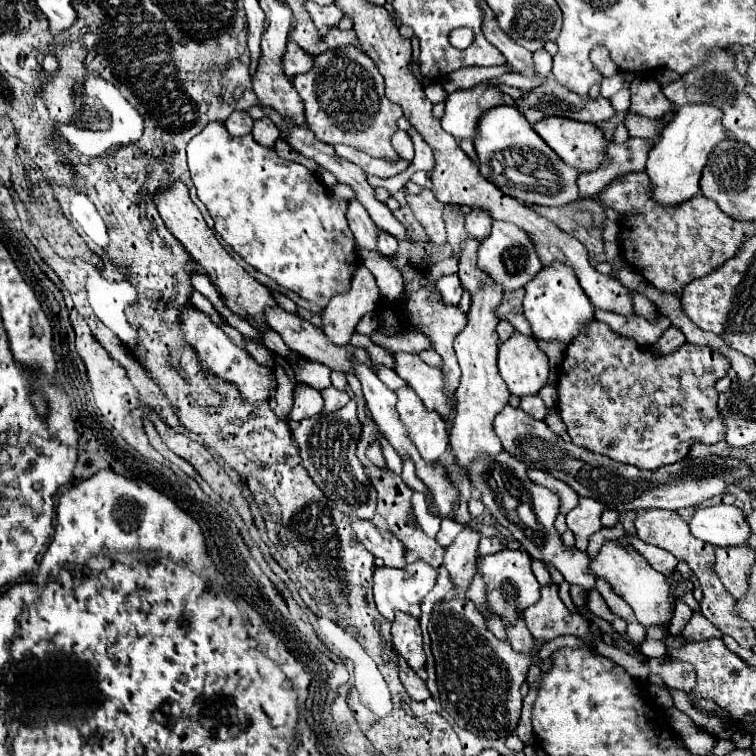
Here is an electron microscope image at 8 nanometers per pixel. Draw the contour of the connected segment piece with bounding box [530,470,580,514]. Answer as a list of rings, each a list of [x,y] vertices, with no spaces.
[[[530,470],[530,474],[532,474],[532,480],[534,480],[534,482],[540,482],[542,486],[550,488],[552,492],[556,492],[556,494],[560,496],[560,502],[562,502],[560,512],[568,514],[568,512],[578,504],[578,498],[580,498],[580,496],[578,496],[568,484],[564,484],[562,480],[556,480],[556,478],[552,478],[550,474],[540,472],[540,470]]]

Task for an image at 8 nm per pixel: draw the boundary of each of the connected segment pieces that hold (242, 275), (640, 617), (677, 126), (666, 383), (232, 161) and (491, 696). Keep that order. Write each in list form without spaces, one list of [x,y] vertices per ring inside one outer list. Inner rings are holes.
[[[174,182],[170,184],[166,190],[160,190],[156,196],[156,206],[158,206],[158,212],[160,216],[164,218],[168,230],[182,242],[182,246],[188,250],[188,254],[202,266],[202,270],[210,276],[212,284],[218,288],[218,292],[222,294],[224,298],[224,304],[226,306],[232,306],[232,310],[236,314],[244,314],[244,318],[252,320],[252,326],[258,328],[258,330],[264,330],[268,332],[270,326],[264,318],[264,310],[268,306],[276,306],[276,300],[272,296],[272,292],[262,286],[260,282],[256,282],[224,248],[222,244],[218,242],[216,234],[208,228],[206,220],[202,218],[198,206],[190,200],[188,196],[188,188],[182,184],[182,182]],[[242,310],[242,312],[238,312]]]
[[[612,538],[612,540],[606,540],[600,548],[600,552],[590,558],[590,564],[588,564],[588,574],[594,574],[594,578],[602,578],[606,580],[612,590],[624,600],[628,602],[628,606],[634,610],[634,616],[636,620],[648,628],[648,626],[666,626],[670,624],[672,616],[674,616],[674,610],[672,610],[672,598],[668,596],[668,582],[666,578],[656,572],[648,560],[636,552],[634,548],[628,550],[626,544],[622,544],[620,540]]]
[[[688,104],[680,106],[674,112],[674,118],[664,126],[660,134],[660,142],[648,154],[646,160],[646,176],[650,180],[650,198],[662,206],[678,206],[700,192],[700,174],[708,160],[712,148],[728,138],[728,132],[720,124],[720,110],[704,104]]]
[[[592,320],[588,322],[584,328],[582,328],[582,334],[578,334],[572,344],[568,346],[566,350],[566,358],[562,362],[562,374],[560,374],[560,380],[558,380],[558,414],[562,418],[562,422],[566,424],[566,432],[570,434],[572,438],[572,444],[576,446],[582,446],[590,452],[596,452],[596,454],[604,454],[616,462],[624,462],[624,464],[632,464],[640,470],[656,470],[660,466],[666,466],[666,464],[672,464],[672,462],[678,462],[680,458],[686,458],[690,446],[694,442],[702,442],[702,444],[716,444],[720,440],[724,440],[724,422],[720,420],[720,410],[718,410],[718,392],[714,388],[714,384],[726,376],[730,368],[730,360],[724,356],[724,354],[718,354],[714,348],[710,346],[698,346],[698,344],[690,344],[690,342],[684,342],[676,352],[672,354],[654,354],[650,350],[646,350],[644,346],[640,346],[638,342],[634,342],[632,338],[624,338],[616,332],[612,332],[604,322],[598,322],[598,320]]]
[[[210,122],[190,140],[188,166],[198,198],[206,204],[216,232],[252,268],[320,308],[326,308],[332,296],[350,290],[350,282],[362,266],[362,254],[348,228],[348,202],[334,198],[314,172],[302,164],[280,158],[274,148],[258,144],[252,134],[240,138],[230,136],[222,122]]]
[[[454,598],[436,604],[428,622],[428,634],[436,658],[440,702],[448,714],[460,726],[486,740],[504,740],[512,734],[522,712],[520,684],[526,680],[532,660],[526,654],[512,650],[508,642],[498,640],[486,628],[482,614],[470,600]]]

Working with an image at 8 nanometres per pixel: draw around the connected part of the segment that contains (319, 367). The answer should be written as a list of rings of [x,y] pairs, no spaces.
[[[294,356],[294,362],[290,362],[294,372],[296,372],[296,380],[304,382],[316,390],[324,390],[328,388],[331,382],[331,370],[327,366],[318,362],[304,362],[304,358]]]

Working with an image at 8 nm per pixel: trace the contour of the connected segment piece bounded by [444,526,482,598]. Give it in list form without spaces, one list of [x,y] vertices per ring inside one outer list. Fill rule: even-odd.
[[[464,526],[464,530],[456,536],[456,540],[446,548],[444,564],[456,586],[456,598],[464,598],[464,592],[470,586],[470,580],[476,572],[480,538],[482,534],[476,528]]]

